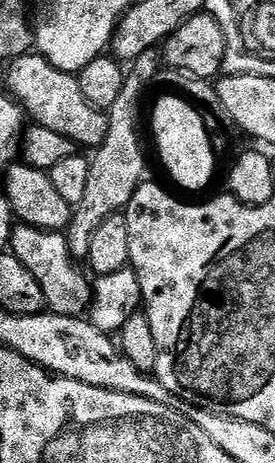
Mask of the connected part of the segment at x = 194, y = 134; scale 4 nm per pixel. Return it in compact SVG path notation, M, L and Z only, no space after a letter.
M164 95L152 107L152 135L156 138L156 151L160 154L160 163L168 170L168 175L184 191L204 191L216 175L216 150L212 147L212 135L204 124L204 115L196 112L184 99L176 95Z

